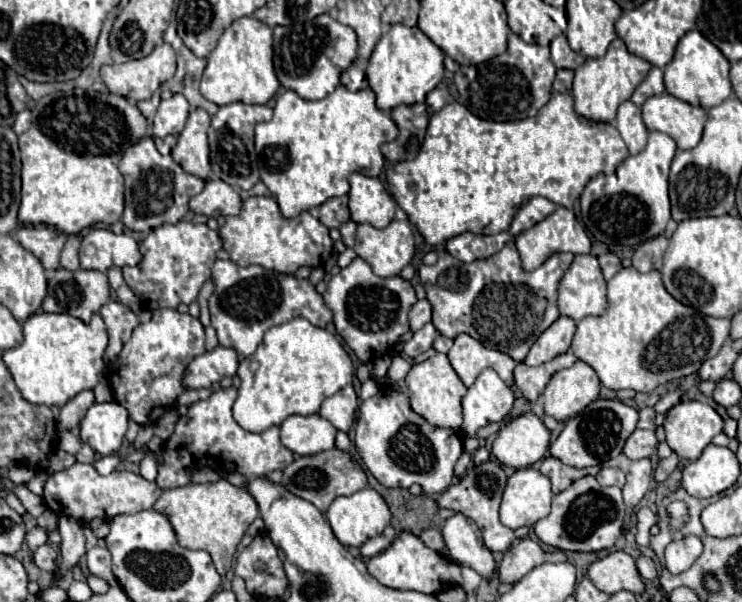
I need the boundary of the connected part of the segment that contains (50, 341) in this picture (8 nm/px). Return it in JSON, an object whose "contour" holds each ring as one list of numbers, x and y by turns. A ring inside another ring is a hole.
{"contour":[[38,311,24,321,22,345,4,351,4,363,26,401,34,405,62,407,76,393,96,387,98,379,106,371,106,365,102,361,106,345,108,335,98,313,94,313,92,321,86,325,66,313,56,315]]}

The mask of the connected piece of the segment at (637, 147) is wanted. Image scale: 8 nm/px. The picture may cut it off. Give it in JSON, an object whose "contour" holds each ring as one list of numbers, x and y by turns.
{"contour":[[624,101,618,107,618,115,616,115,614,125,620,131,630,155,640,153,646,147,648,129,646,129,646,125,642,121,642,113,640,113,638,105,634,105,632,101]]}

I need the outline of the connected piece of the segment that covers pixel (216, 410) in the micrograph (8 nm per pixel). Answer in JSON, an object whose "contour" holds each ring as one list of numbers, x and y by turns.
{"contour":[[236,387,218,389,210,395,210,399,196,401,188,413,180,417,174,435,162,447,162,463,156,479,162,489,188,485,190,475,204,465,218,471,238,471,248,479,254,479,276,469,286,469,286,465,294,461,292,451,284,449,280,443,280,427,270,427,264,433,250,433,234,421,232,403,236,395]]}

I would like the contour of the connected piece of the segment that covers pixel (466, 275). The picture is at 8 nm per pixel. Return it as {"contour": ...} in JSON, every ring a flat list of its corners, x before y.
{"contour":[[512,241,492,257,472,263,456,261,442,251,436,265,420,267,420,281,428,291,428,301,434,311,432,323,444,337,454,339,460,333,468,333,484,347,522,361,540,333,560,317,556,307,558,283,572,259,572,253,554,253,536,271,526,273,520,269,520,257]]}

